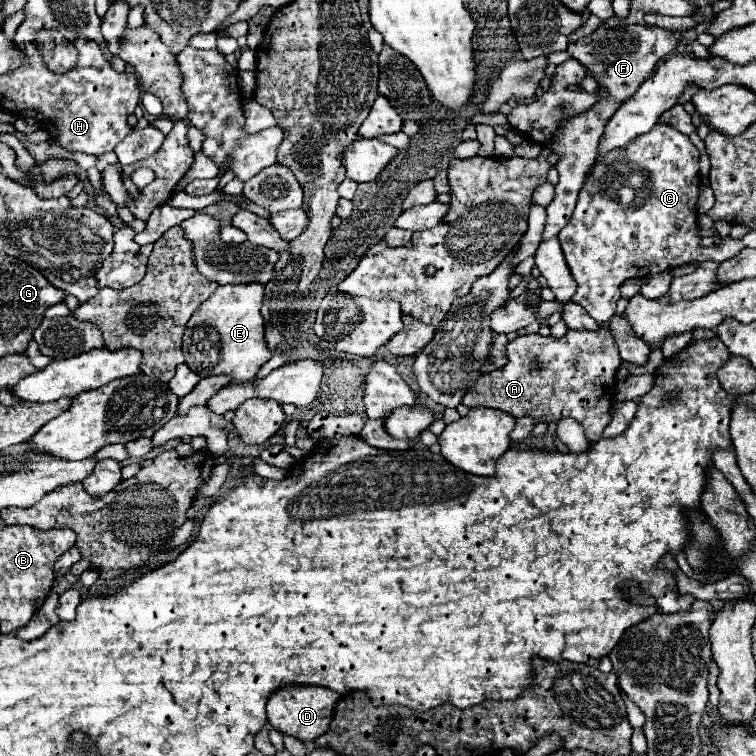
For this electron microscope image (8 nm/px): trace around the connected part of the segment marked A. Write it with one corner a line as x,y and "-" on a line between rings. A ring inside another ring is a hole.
600,327
598,331
572,331
560,339
556,337
542,337
540,333
522,335
508,343
506,347
508,363
492,373
484,373
476,385
462,397
462,403
466,407
494,407
510,413
512,417
530,415
534,421
558,421
562,417
574,417
586,433
588,441
602,439
602,433
606,425
610,423
610,405
614,399
614,381
616,371
622,363
620,353
612,341
612,335
606,327

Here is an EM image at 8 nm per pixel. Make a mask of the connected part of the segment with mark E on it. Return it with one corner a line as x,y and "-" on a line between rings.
224,285
218,287
190,317
182,351
186,355
186,365
198,377
228,375
232,383
252,381
262,363
270,357
264,341
264,319
260,315
262,299
262,285

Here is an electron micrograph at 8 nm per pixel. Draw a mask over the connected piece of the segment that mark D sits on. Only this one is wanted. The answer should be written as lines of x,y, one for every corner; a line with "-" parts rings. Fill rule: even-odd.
316,685
280,687
268,699
268,705
266,705
268,723
284,735
292,735
292,737
302,739
302,741
312,741
328,731
338,697
340,695
328,687
316,687

